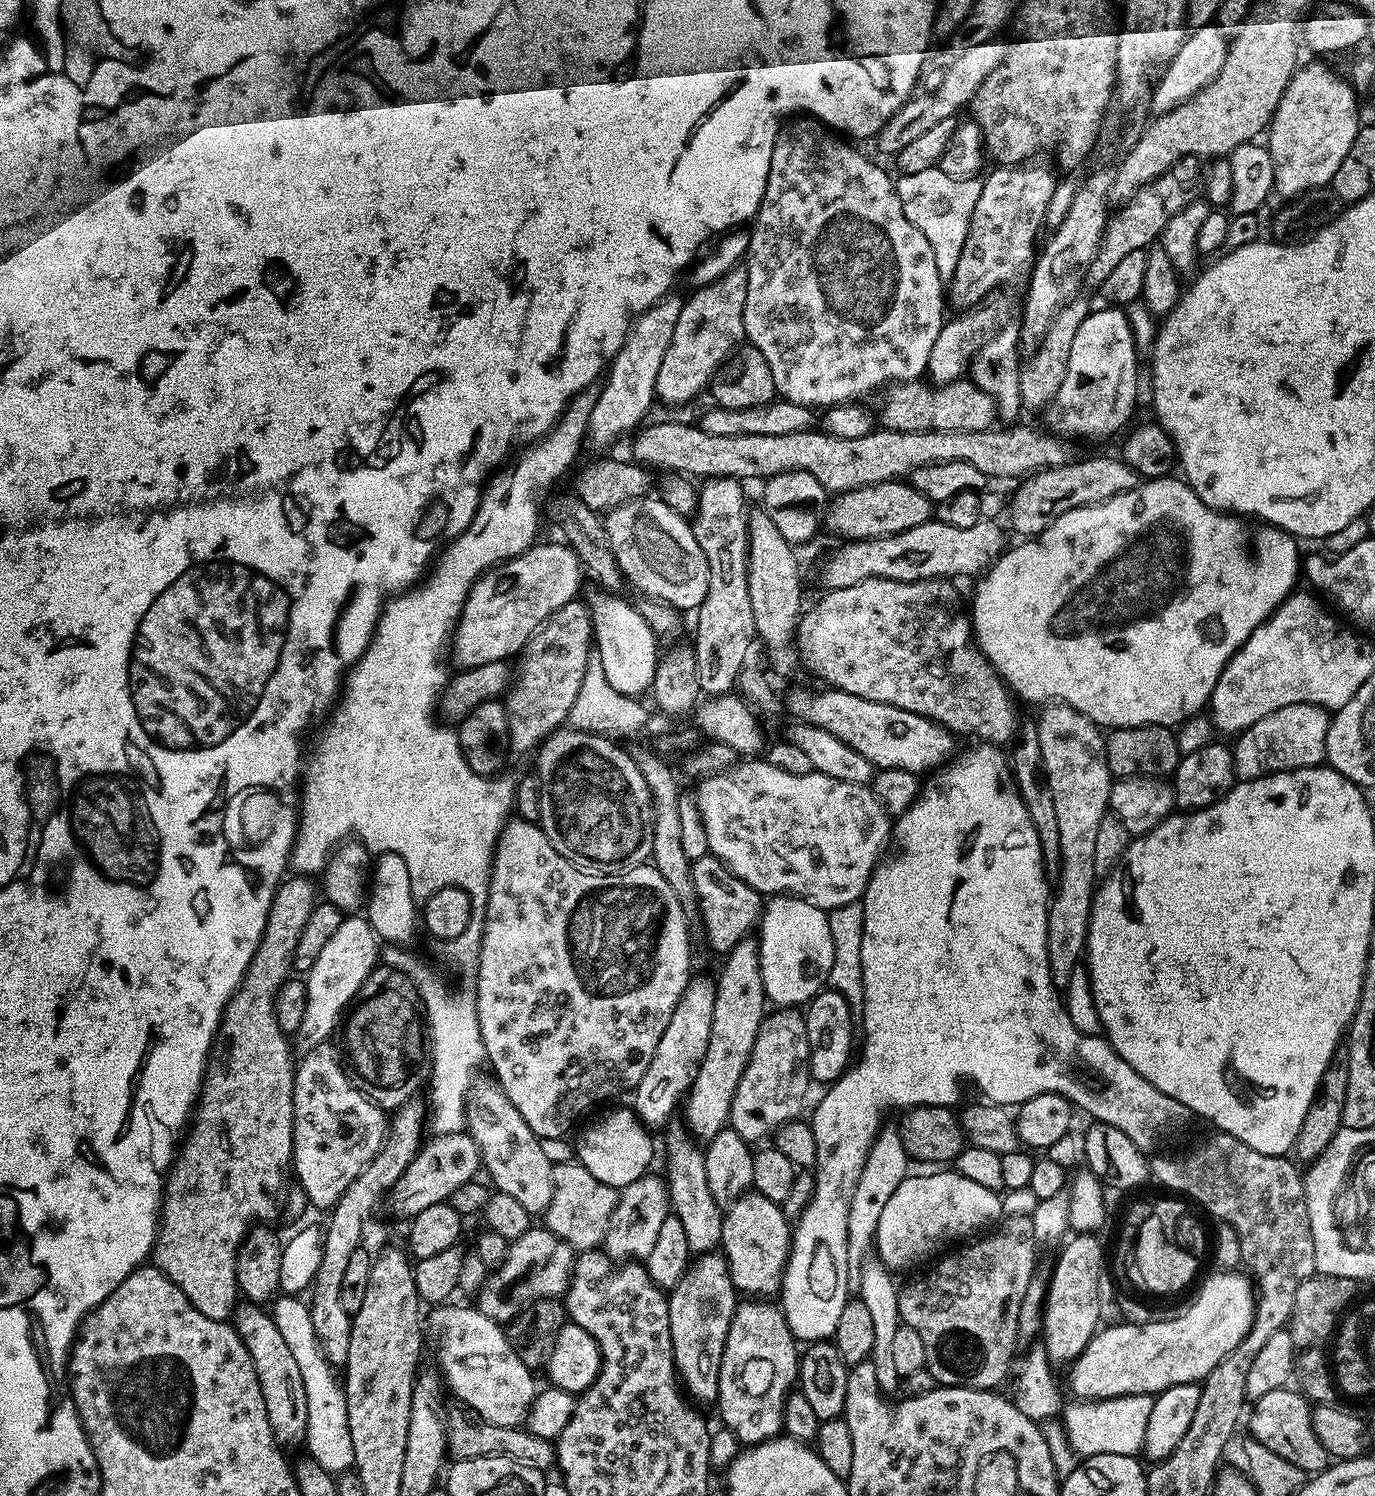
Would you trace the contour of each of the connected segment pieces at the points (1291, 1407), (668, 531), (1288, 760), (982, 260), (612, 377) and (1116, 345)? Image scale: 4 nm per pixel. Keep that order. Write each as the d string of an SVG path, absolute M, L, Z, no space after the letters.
M1292 1386L1270 1390L1270 1394L1262 1394L1262 1398L1255 1400L1251 1408L1247 1416L1249 1415L1248 1432L1252 1438L1288 1462L1294 1463L1307 1474L1322 1472L1328 1467L1330 1463L1328 1452L1318 1440L1318 1434L1314 1434L1313 1405L1303 1392Z
M647 494L611 508L603 517L609 535L610 550L629 585L641 592L640 596L668 603L679 610L696 610L706 598L710 569L707 558L698 546L691 523L666 502Z
M1313 704L1282 706L1274 714L1266 714L1244 732L1235 737L1232 761L1240 780L1256 780L1259 776L1271 776L1274 772L1293 772L1296 768L1315 768L1325 759L1330 743L1330 712Z
M1040 162L996 166L988 177L983 177L981 193L974 205L966 240L962 245L962 254L946 288L947 299L951 303L953 300L957 309L977 307L991 297L988 295L995 288L1031 273L1038 255L1036 239L1040 236L1040 227L1045 227L1050 198L1058 183L1058 176L1046 165L1036 163Z
M672 294L632 321L632 329L628 331L618 354L612 359L603 381L604 389L598 392L592 413L589 414L586 436L598 447L604 448L607 444L614 443L623 432L628 432L636 423L641 423L654 405L658 366L662 366L662 358L666 358L666 346L670 346L674 326L678 326L681 307L681 297Z
M1119 307L1089 311L1068 351L1066 378L1046 409L1047 427L1064 438L1114 435L1136 408L1136 351L1132 323Z

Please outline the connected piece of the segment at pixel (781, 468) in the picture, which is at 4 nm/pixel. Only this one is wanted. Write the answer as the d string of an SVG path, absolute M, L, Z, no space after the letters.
M684 422L645 425L632 444L631 457L637 463L662 466L692 478L722 476L766 480L782 472L808 471L828 494L904 478L917 468L946 462L966 462L986 478L997 476L1000 480L1012 480L1015 476L1025 478L1047 468L1061 467L1070 460L1067 439L1048 430L1039 432L1036 428L1019 426L1000 426L983 432L873 430L862 438L838 438L824 430L786 435L720 436Z

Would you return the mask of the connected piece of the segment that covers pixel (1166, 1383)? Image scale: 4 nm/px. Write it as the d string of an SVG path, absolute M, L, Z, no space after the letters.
M1216 1270L1204 1280L1200 1293L1185 1312L1169 1320L1140 1324L1136 1331L1136 1394L1155 1394L1170 1386L1203 1382L1240 1345L1256 1309L1254 1285L1240 1270Z

